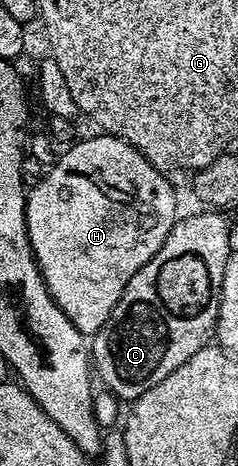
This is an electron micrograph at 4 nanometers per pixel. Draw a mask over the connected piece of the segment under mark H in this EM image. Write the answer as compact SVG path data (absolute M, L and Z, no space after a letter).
M96 133L93 139L72 143L64 156L31 184L24 200L25 225L33 257L40 267L44 285L58 308L84 337L91 337L106 325L114 305L122 297L130 277L162 249L162 241L175 225L176 187L138 149L116 135Z

